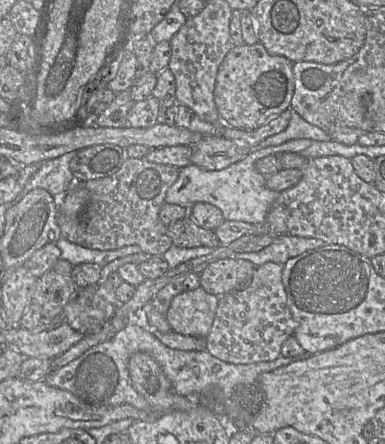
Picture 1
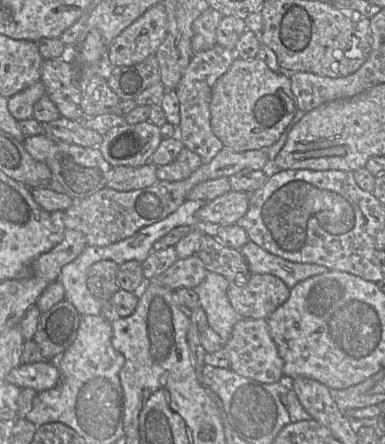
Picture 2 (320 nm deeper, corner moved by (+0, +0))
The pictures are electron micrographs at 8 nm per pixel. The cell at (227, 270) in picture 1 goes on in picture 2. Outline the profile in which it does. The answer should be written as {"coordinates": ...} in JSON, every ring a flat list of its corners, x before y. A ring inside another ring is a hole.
{"coordinates":[[250,273,231,281,227,290,234,310,245,319,267,319,290,295,290,289,271,274]]}

